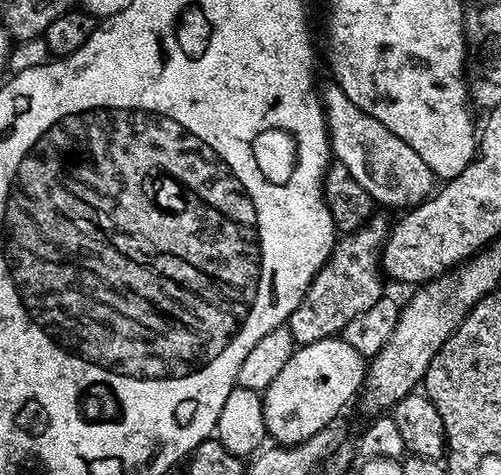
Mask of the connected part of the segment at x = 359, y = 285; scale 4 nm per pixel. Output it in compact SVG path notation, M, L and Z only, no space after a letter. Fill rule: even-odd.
M373 215L354 234L355 240L364 241L361 245L337 243L332 248L327 263L317 271L316 278L304 292L304 298L286 322L297 346L337 336L344 330L346 323L350 323L350 319L362 315L362 311L374 307L374 303L378 303L378 299L385 296L385 278L382 276L382 257L378 246L388 240L389 232L390 221Z

